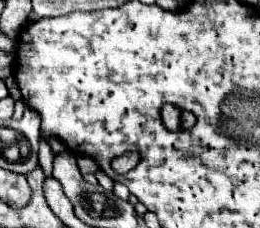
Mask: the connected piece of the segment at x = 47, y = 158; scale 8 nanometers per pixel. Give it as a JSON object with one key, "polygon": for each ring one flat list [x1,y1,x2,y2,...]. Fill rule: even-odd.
{"polygon":[[40,140,38,151,39,165,42,168,44,174,49,177,52,176,54,154,48,143]]}

